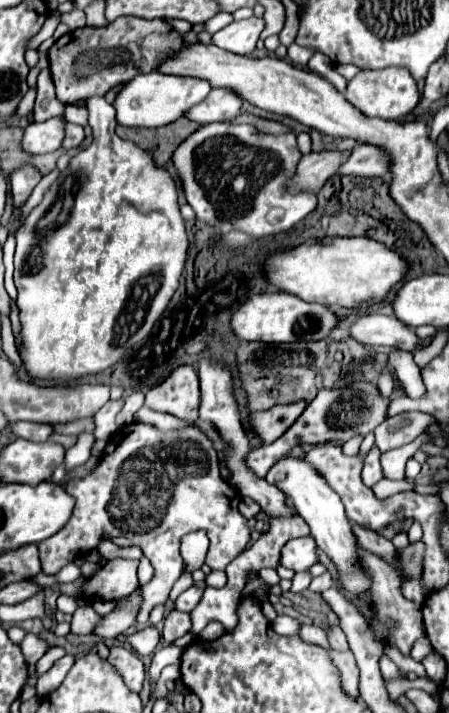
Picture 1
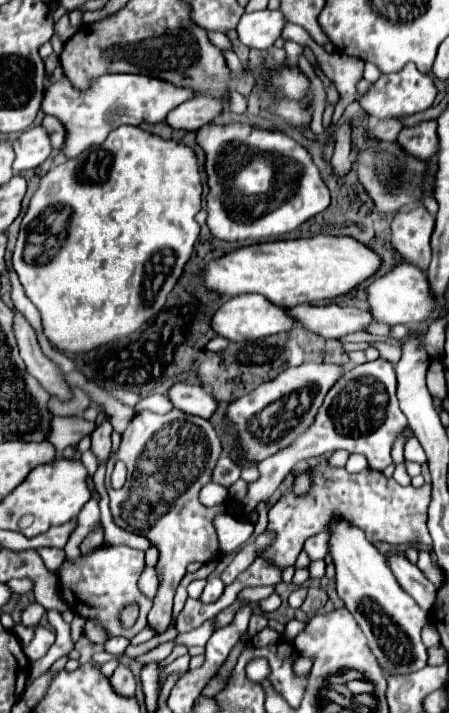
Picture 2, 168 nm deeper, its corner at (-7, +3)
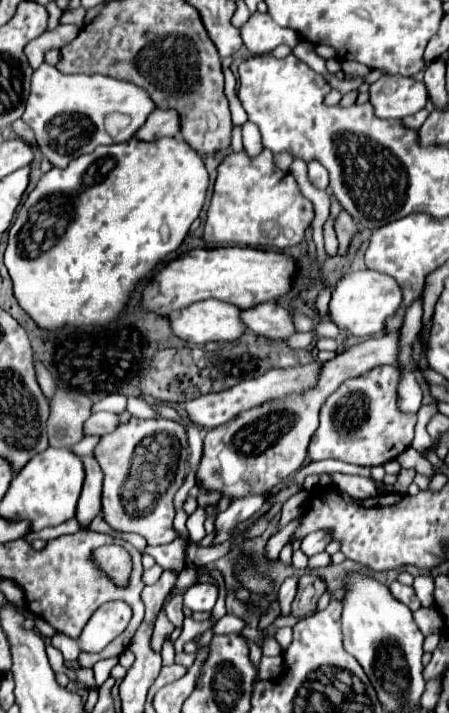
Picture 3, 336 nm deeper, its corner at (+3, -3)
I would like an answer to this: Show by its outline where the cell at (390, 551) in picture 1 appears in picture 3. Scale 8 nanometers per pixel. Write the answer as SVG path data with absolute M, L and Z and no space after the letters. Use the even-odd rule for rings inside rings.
M396 579L396 581L390 583L390 591L392 591L392 595L394 595L398 601L402 601L404 605L408 605L410 611L416 611L416 609L420 607L420 601L418 601L418 597L416 597L416 593L414 593L414 589L412 589L410 585L404 585L404 583L400 583L400 581Z

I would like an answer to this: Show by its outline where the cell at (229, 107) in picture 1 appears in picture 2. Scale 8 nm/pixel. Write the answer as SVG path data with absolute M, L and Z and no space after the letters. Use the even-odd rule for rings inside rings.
M192 97L192 99L184 101L182 105L178 105L172 113L168 113L168 117L164 121L166 121L166 125L170 125L174 129L194 131L194 129L208 125L212 119L216 119L220 115L222 107L224 105L220 105L218 99Z

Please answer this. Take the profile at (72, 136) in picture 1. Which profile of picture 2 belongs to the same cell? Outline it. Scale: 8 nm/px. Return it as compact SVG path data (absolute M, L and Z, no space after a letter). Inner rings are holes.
M44 117L42 127L48 129L52 147L54 147L54 149L62 149L62 147L64 147L64 137L66 137L66 129L64 129L64 125L62 125L56 117Z

